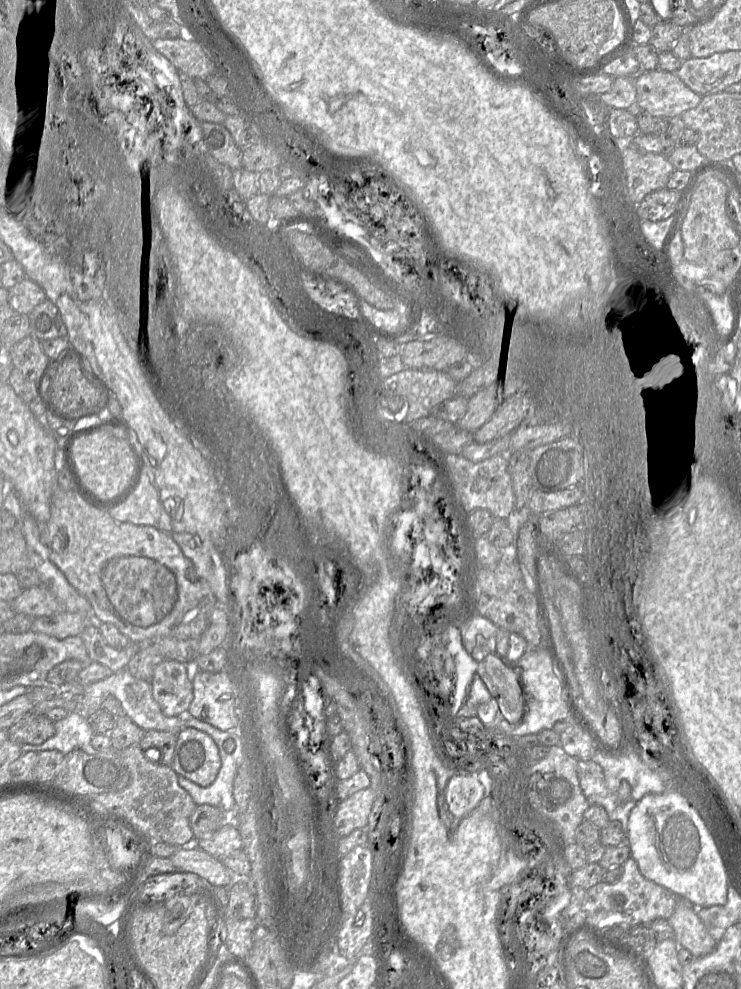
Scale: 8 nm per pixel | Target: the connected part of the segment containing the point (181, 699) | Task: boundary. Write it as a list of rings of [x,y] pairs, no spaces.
[[[164,660],[153,671],[152,695],[167,717],[184,716],[193,699],[193,686],[186,665]]]

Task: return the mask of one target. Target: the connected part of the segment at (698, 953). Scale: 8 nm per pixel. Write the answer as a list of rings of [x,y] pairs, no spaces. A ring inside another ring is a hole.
[[[680,900],[673,914],[668,918],[668,923],[674,930],[674,939],[679,947],[687,949],[694,957],[703,957],[715,949],[717,942],[699,918],[697,909],[689,901]]]

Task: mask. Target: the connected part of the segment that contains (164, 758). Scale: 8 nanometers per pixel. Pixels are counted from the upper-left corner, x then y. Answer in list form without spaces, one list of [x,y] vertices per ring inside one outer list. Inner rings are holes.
[[[159,730],[145,731],[139,746],[150,762],[170,766],[174,748],[176,745],[177,733],[170,733]]]

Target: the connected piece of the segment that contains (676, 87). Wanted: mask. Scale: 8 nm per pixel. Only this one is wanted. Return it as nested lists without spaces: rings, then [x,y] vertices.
[[[658,68],[653,71],[641,71],[634,80],[637,107],[654,117],[678,119],[685,111],[698,106],[702,99],[701,95],[692,91],[674,72]]]

